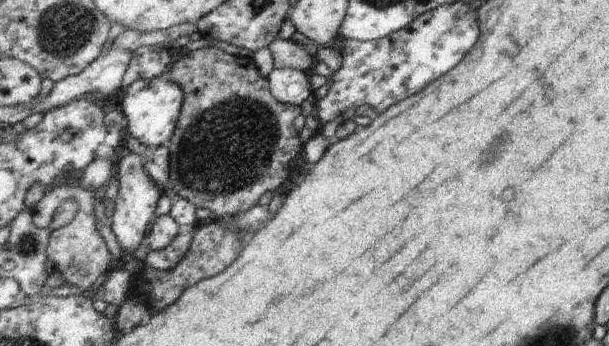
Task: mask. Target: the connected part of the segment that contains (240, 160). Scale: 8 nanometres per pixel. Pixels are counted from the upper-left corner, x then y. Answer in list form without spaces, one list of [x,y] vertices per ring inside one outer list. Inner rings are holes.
[[[206,46],[205,48],[194,50],[179,59],[174,67],[172,67],[172,70],[169,72],[166,71],[164,76],[178,82],[184,88],[185,93],[180,125],[178,125],[178,129],[182,129],[184,133],[174,133],[172,141],[168,143],[170,144],[169,152],[171,159],[170,189],[180,197],[191,201],[196,207],[209,209],[212,218],[226,221],[236,214],[251,210],[264,197],[264,193],[268,193],[272,189],[280,189],[286,183],[286,179],[290,177],[290,165],[292,165],[292,161],[298,157],[302,157],[303,154],[304,143],[299,136],[299,132],[294,130],[294,121],[302,115],[302,107],[278,101],[275,98],[275,94],[271,92],[271,81],[268,77],[262,77],[262,73],[258,71],[258,67],[256,67],[256,63],[254,63],[252,58],[231,55],[219,48]]]

